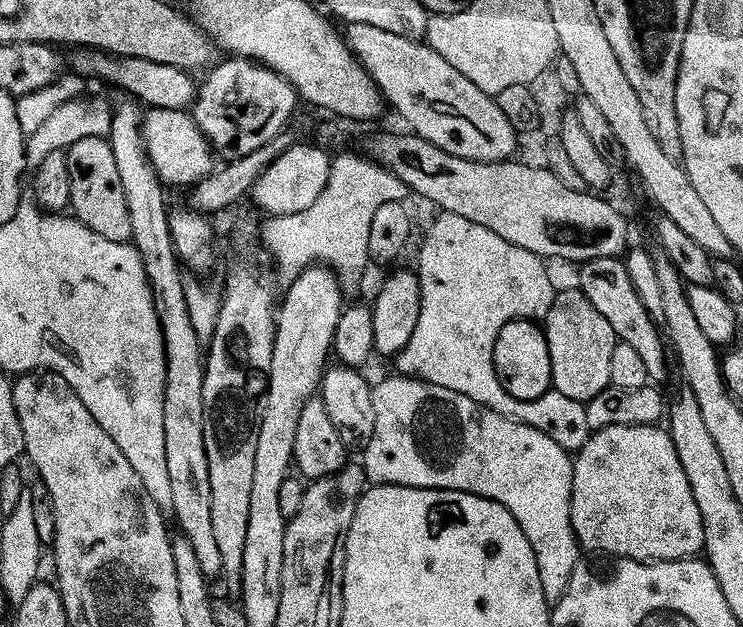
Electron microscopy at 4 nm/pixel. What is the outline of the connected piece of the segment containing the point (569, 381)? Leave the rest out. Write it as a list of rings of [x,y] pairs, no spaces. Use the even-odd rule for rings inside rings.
[[[553,306],[548,309],[542,320],[544,341],[548,347],[548,371],[551,387],[554,389],[555,395],[581,402],[591,400],[598,391],[598,385],[596,385],[596,336],[592,333],[591,322],[588,321],[589,313],[584,312],[579,312],[576,308]]]

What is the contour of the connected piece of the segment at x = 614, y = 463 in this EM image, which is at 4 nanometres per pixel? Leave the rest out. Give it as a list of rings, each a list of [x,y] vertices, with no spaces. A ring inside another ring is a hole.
[[[627,424],[626,426],[610,426],[593,431],[585,444],[575,453],[572,462],[572,494],[570,499],[574,502],[574,515],[570,517],[572,530],[578,530],[575,538],[582,538],[579,544],[581,549],[587,550],[590,546],[602,546],[602,554],[609,550],[616,550],[616,558],[627,558],[632,562],[659,562],[661,560],[680,560],[680,554],[686,554],[689,558],[695,557],[696,552],[704,544],[706,529],[702,518],[698,514],[698,502],[694,502],[694,494],[688,485],[686,474],[678,462],[678,454],[675,452],[672,442],[662,431],[655,432],[656,428],[651,424]]]

